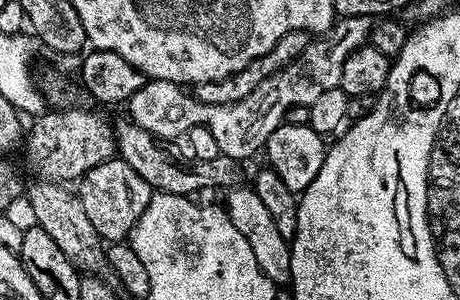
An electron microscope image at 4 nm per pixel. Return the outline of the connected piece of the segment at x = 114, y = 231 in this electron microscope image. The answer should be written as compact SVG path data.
M120 159L104 161L99 163L99 167L91 167L91 171L87 171L79 182L83 211L87 211L91 227L95 227L95 231L105 243L121 243L128 238L154 192L140 177L139 171L135 171L126 161Z

